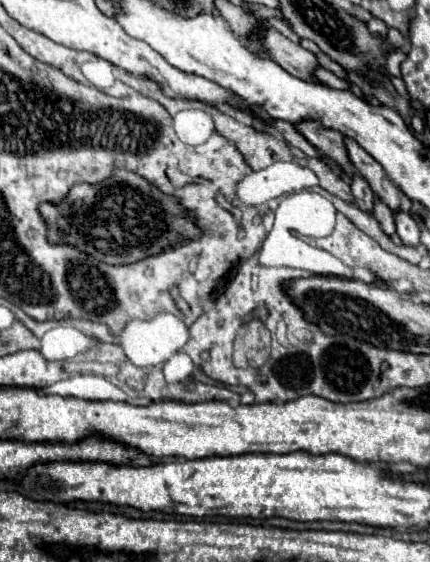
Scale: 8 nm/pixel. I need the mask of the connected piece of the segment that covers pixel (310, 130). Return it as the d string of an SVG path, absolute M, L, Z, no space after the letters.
M300 120L294 126L320 154L328 156L334 164L338 164L344 176L352 176L352 172L348 170L348 152L344 146L344 136L338 130L324 128L316 120Z

